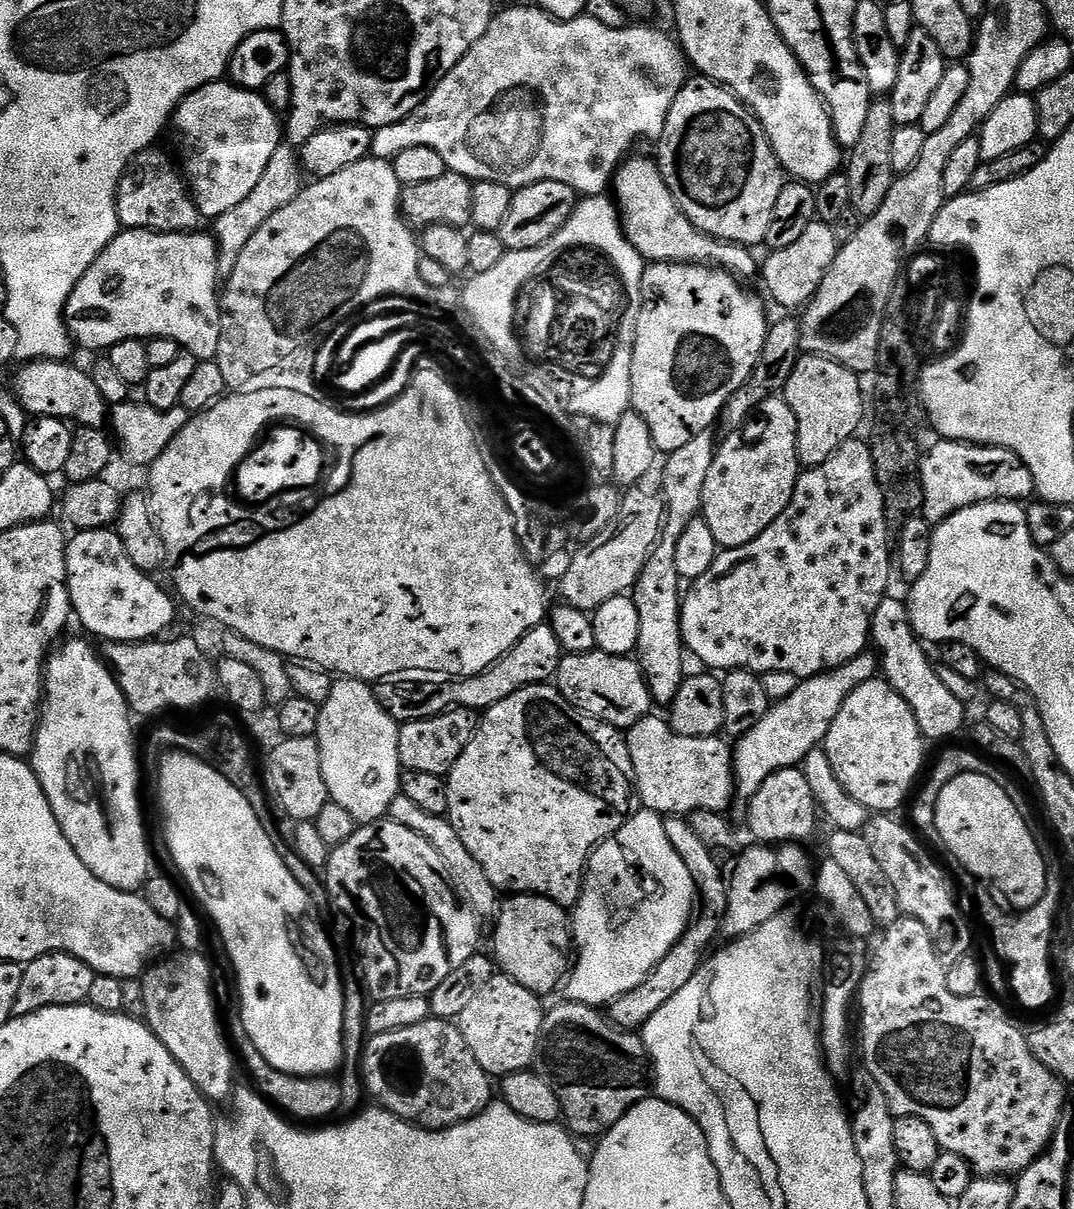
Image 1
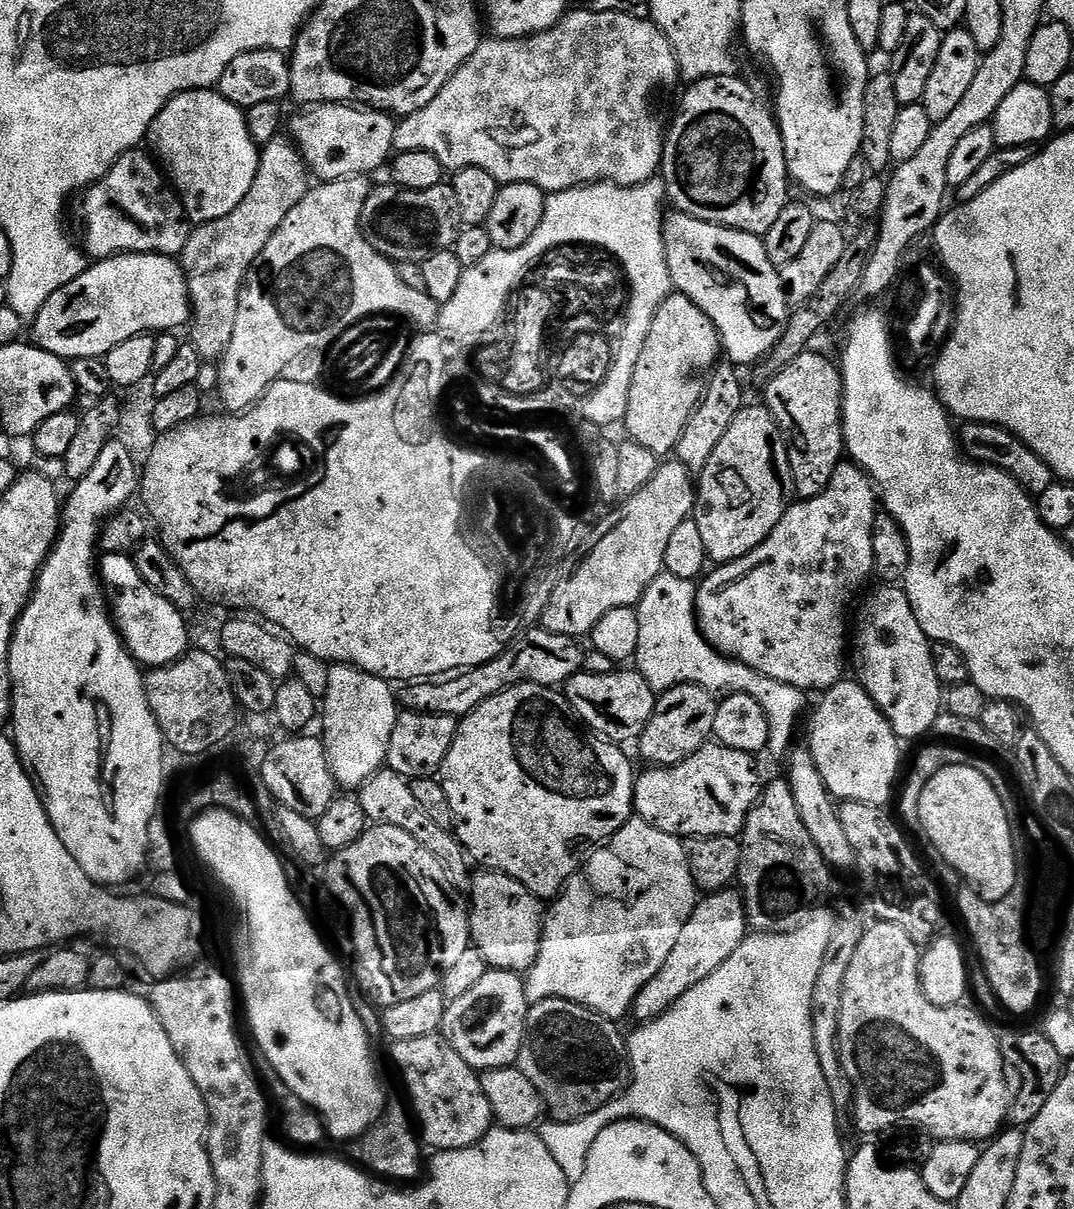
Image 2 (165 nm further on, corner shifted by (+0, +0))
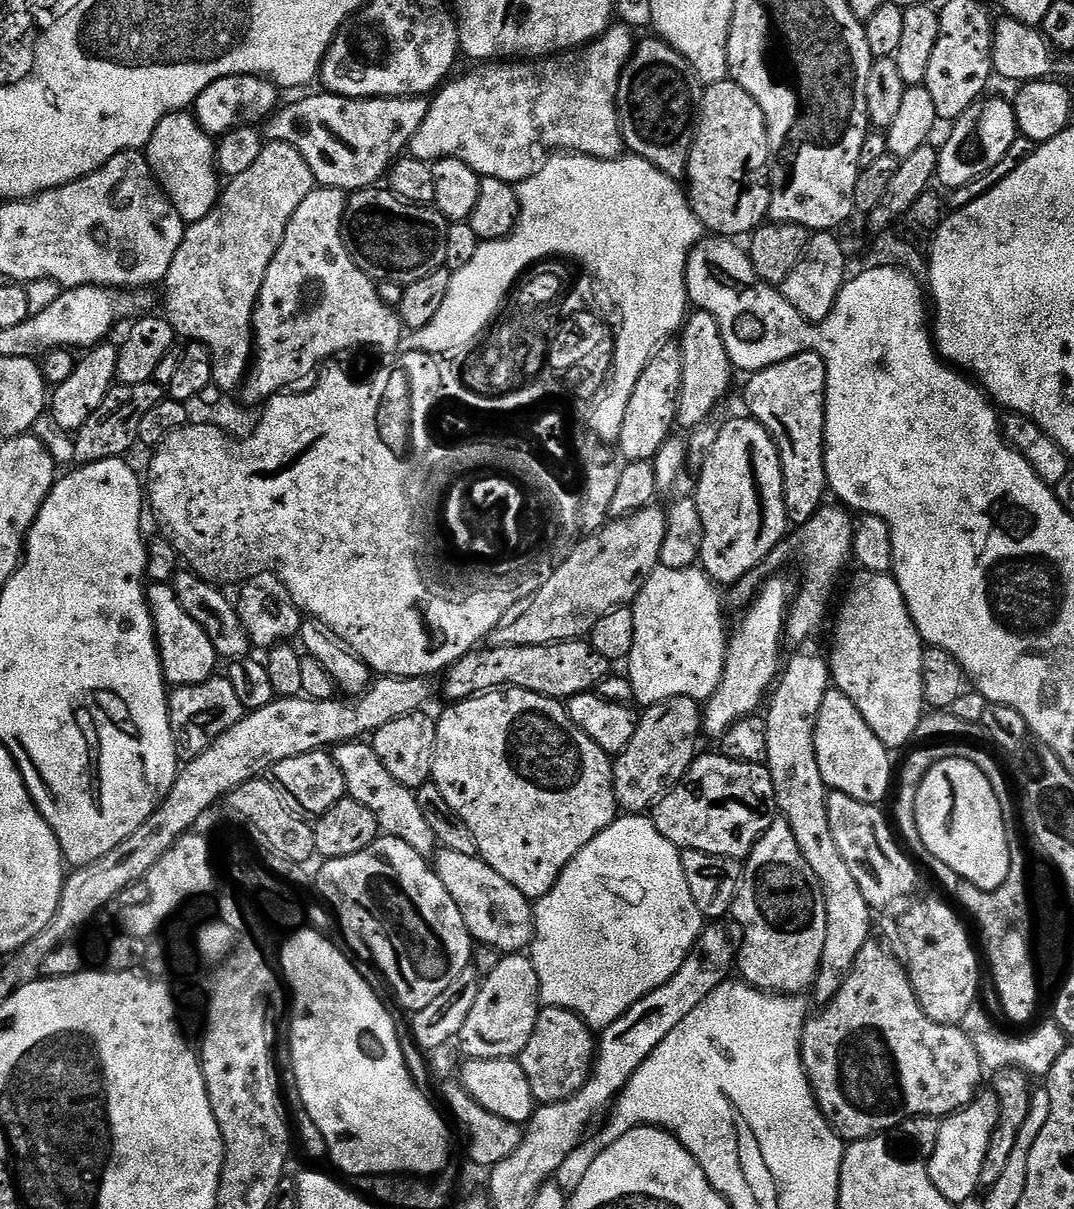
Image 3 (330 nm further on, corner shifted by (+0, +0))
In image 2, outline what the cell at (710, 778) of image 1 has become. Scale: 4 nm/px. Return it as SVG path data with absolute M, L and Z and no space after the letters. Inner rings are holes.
M715 742L703 744L690 758L678 762L669 768L645 767L644 773L636 776L636 789L632 799L635 815L650 826L662 830L668 836L677 838L695 838L697 836L735 836L744 830L752 808L760 800L762 783L760 772L749 753L742 750L730 750Z

